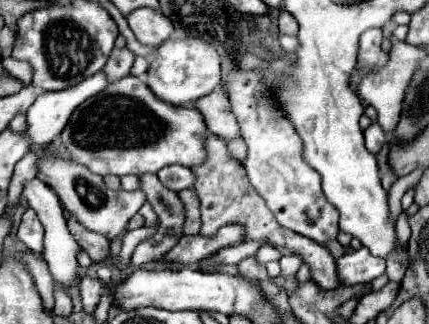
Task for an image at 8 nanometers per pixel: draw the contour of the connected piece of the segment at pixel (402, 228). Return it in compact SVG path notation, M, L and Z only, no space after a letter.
M403 212L397 222L395 222L395 234L397 234L397 242L399 246L405 250L407 248L407 242L409 242L409 236L411 236L411 230L409 230L409 224L407 224L407 214Z

